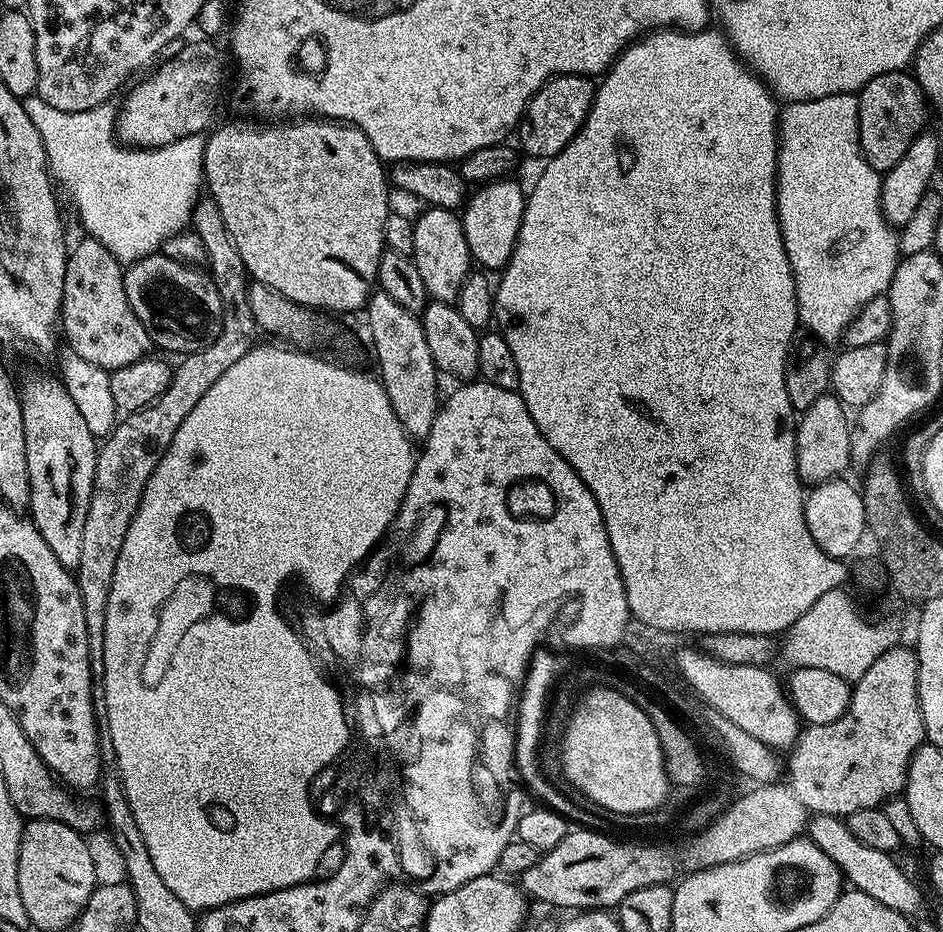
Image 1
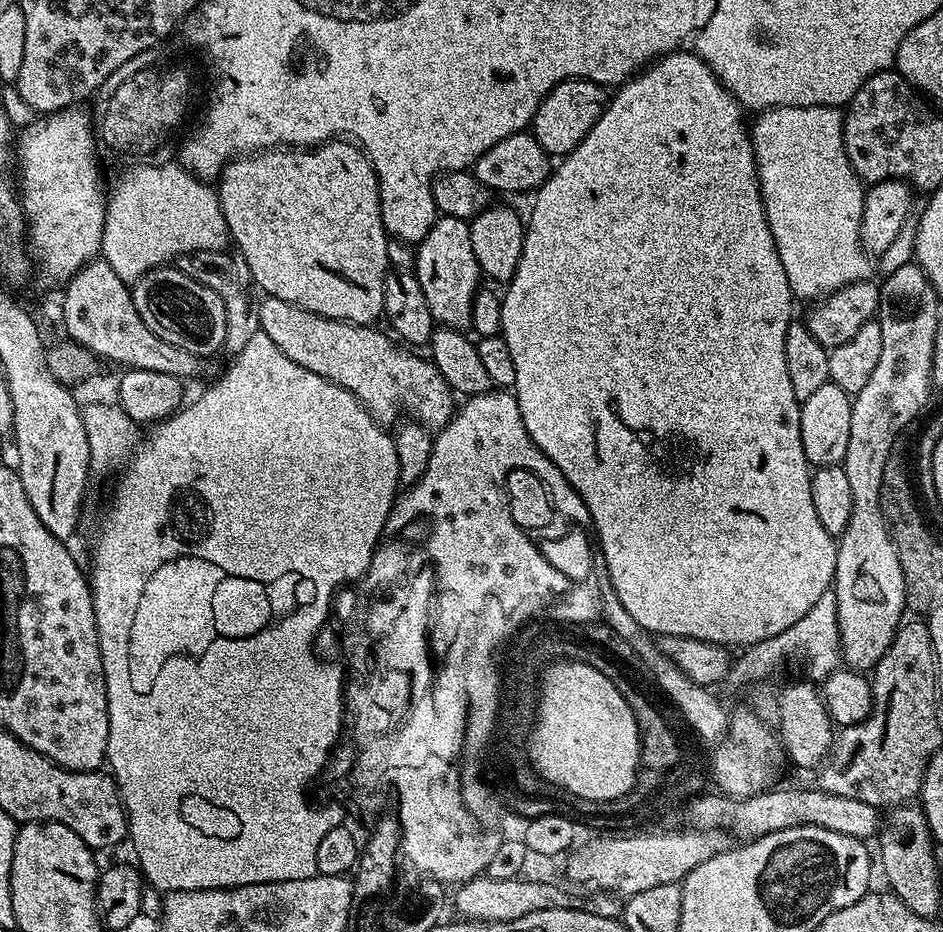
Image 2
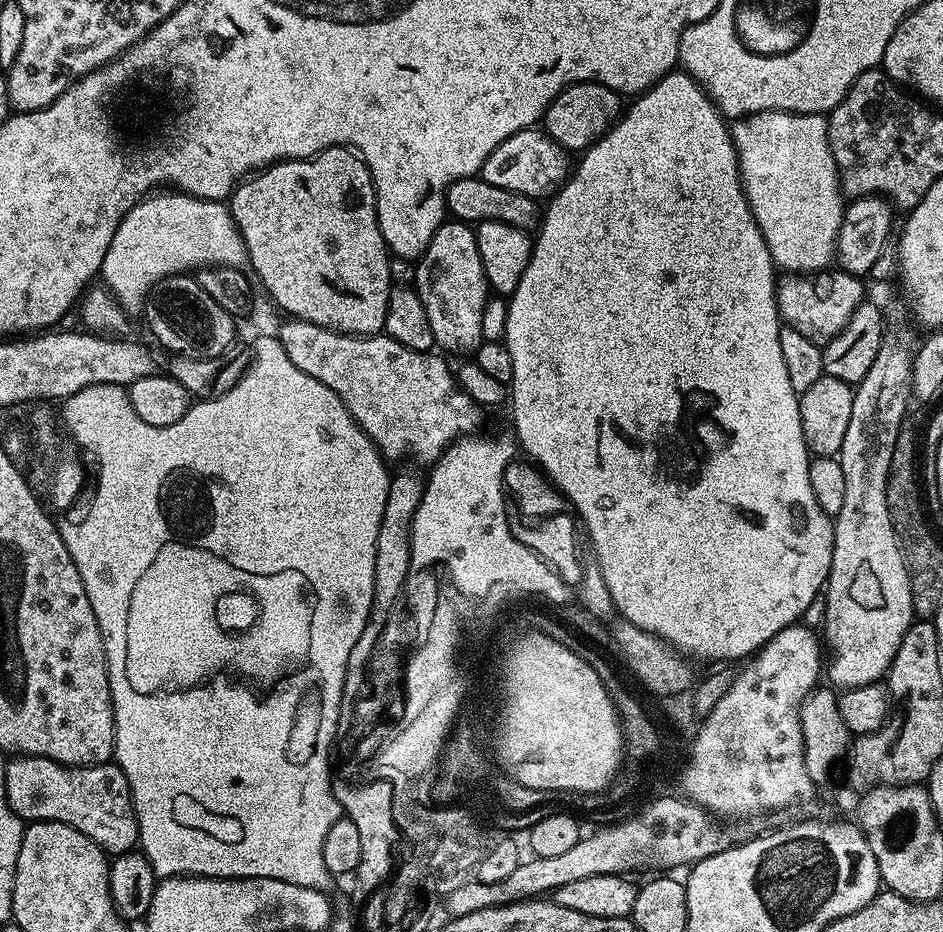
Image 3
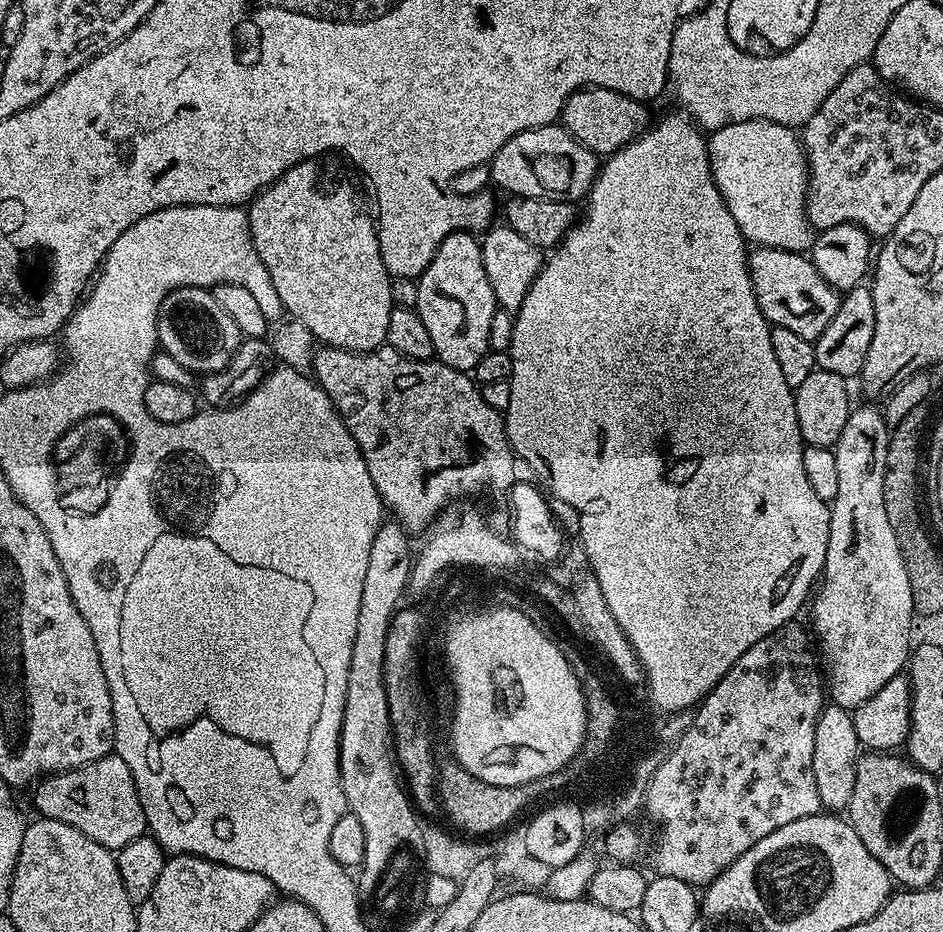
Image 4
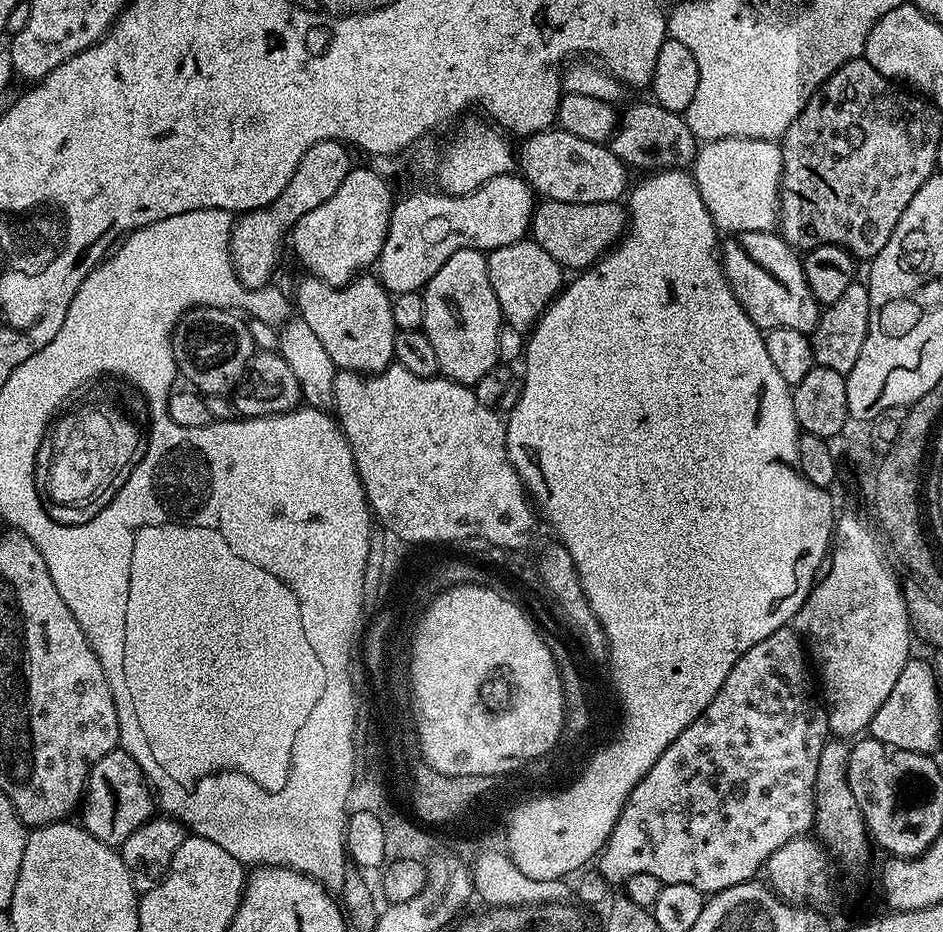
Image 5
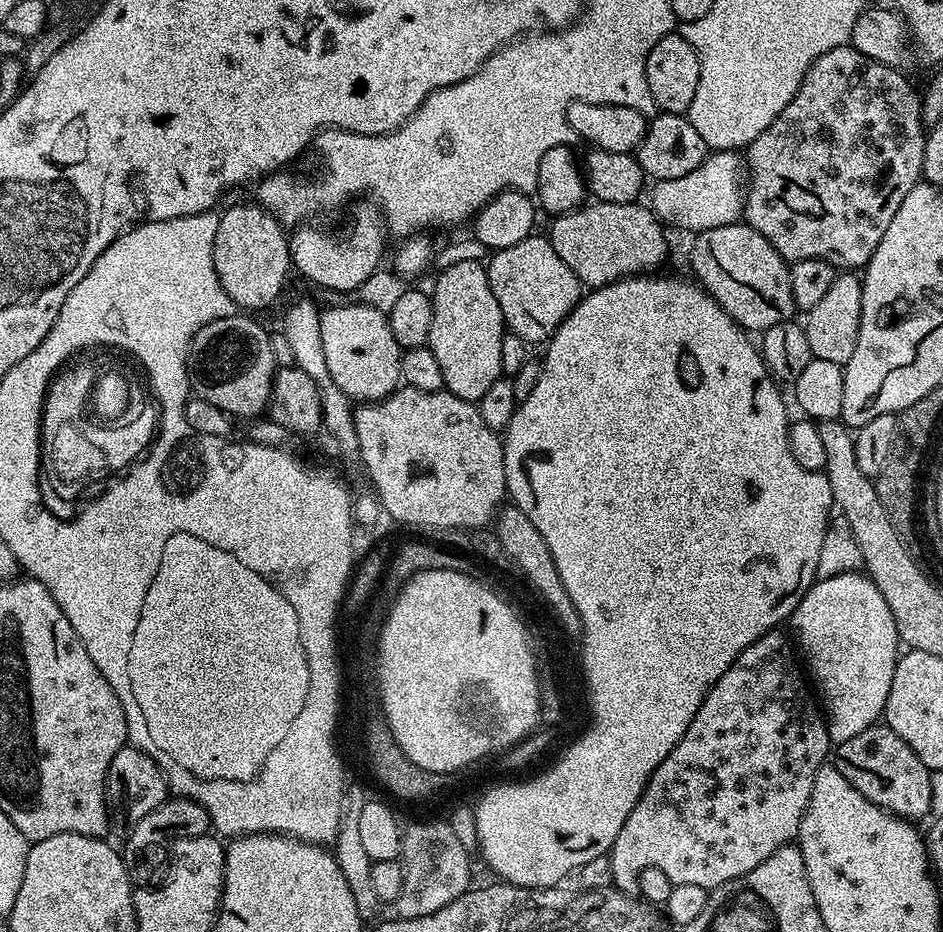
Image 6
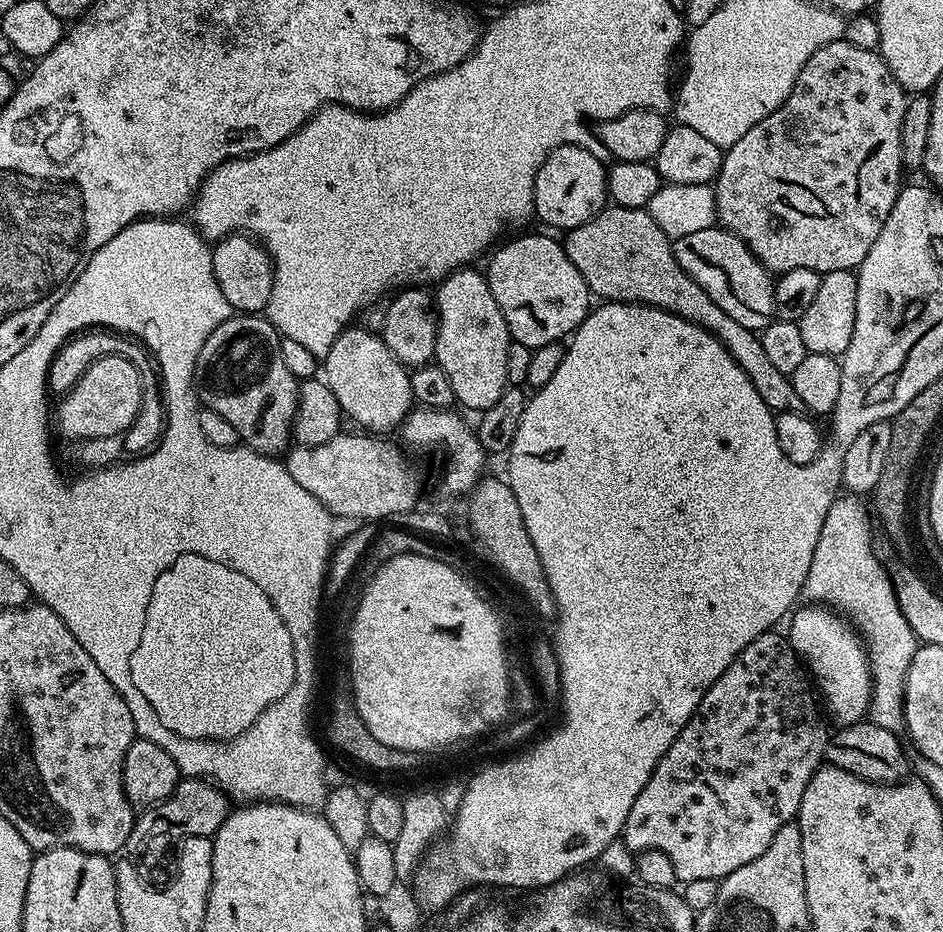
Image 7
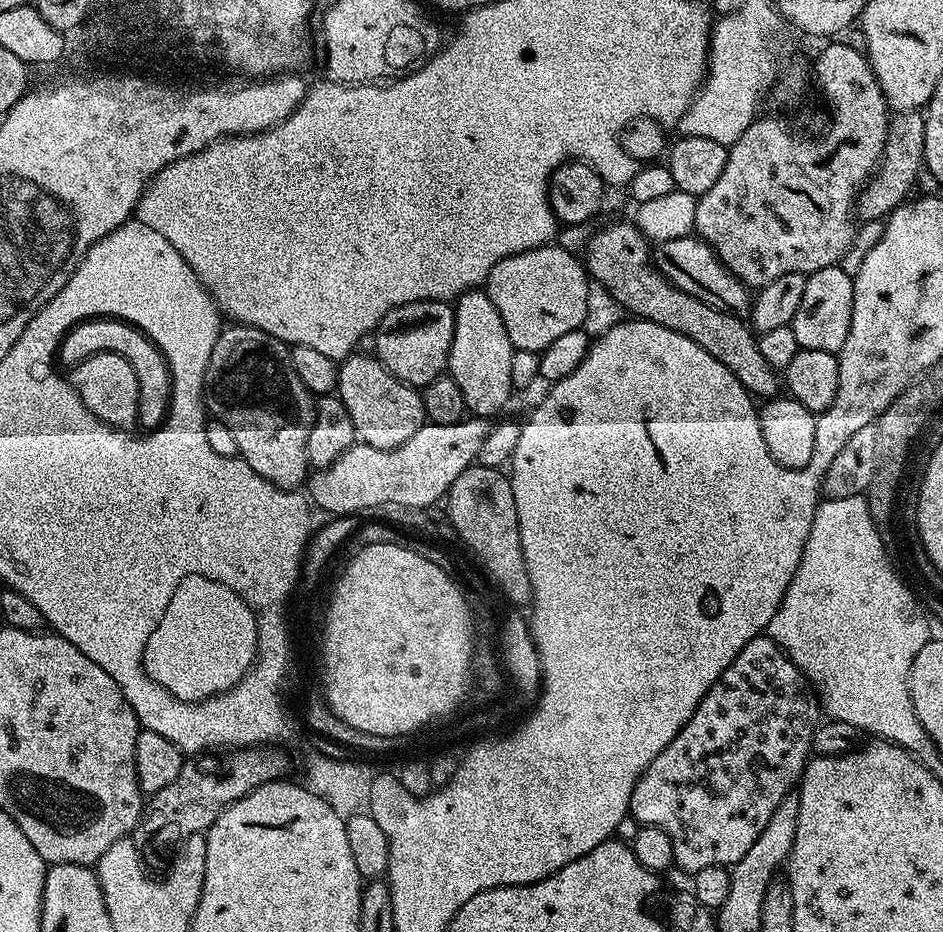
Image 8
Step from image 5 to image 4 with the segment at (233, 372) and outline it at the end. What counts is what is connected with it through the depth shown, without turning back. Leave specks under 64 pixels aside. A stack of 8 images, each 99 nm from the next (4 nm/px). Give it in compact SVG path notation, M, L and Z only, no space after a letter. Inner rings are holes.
M177 288L160 303L160 317L156 319L156 339L159 347L175 362L193 374L221 372L240 349L242 337L234 318L218 306L207 288Z

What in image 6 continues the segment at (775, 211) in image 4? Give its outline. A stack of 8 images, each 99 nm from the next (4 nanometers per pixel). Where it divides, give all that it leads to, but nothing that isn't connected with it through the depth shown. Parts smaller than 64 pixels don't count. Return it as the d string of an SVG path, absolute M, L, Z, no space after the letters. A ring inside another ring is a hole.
M713 151L698 166L683 178L658 180L651 185L650 207L657 220L665 225L685 228L689 234L714 230L714 226L735 224L741 219L744 210L742 195L742 156L739 151Z

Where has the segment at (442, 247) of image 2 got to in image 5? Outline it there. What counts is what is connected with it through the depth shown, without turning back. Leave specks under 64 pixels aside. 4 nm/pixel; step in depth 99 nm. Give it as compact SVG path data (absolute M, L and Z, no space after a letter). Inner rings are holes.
M463 248L442 265L442 270L430 278L430 282L422 289L424 297L424 323L422 330L426 338L430 338L430 346L434 346L434 354L438 358L439 375L458 382L475 386L478 378L482 378L498 362L498 330L502 323L498 298L494 298L494 286L490 286L488 273L488 257L478 250Z

